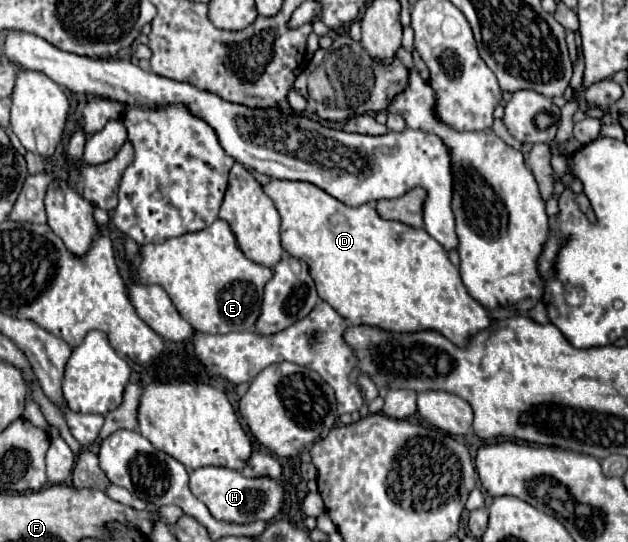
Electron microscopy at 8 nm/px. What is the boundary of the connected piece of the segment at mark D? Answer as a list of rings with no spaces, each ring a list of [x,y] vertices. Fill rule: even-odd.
[[[271,178],[269,184],[263,186],[263,192],[273,200],[281,216],[283,250],[293,258],[307,262],[319,298],[333,306],[349,324],[369,324],[393,332],[433,328],[457,346],[465,346],[479,330],[489,326],[491,318],[487,316],[487,308],[469,296],[459,270],[449,262],[447,252],[425,230],[383,220],[373,204],[349,208],[309,182]]]

